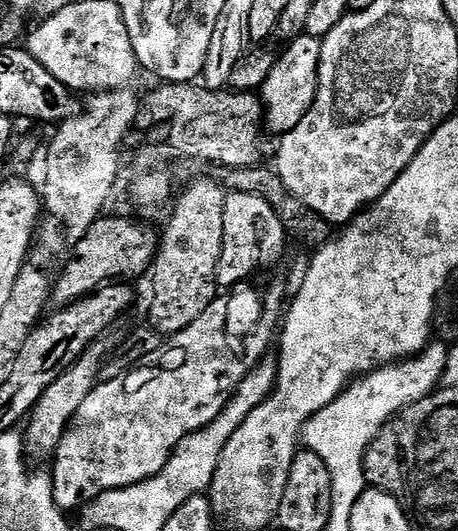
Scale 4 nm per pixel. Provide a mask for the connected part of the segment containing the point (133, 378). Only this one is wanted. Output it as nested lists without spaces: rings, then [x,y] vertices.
[[[238,286],[238,296],[230,300],[230,320],[226,320],[222,328],[218,328],[218,320],[214,320],[214,324],[210,324],[210,320],[206,320],[206,324],[192,322],[194,328],[188,326],[190,332],[178,340],[182,348],[170,352],[162,364],[150,364],[150,368],[133,367],[114,381],[99,382],[92,394],[84,398],[80,410],[76,410],[69,430],[52,457],[56,506],[63,510],[74,507],[81,510],[92,504],[102,492],[139,484],[164,470],[176,446],[196,430],[207,428],[233,398],[240,382],[244,382],[247,374],[269,353],[266,351],[270,348],[270,339],[273,336],[275,339],[283,312],[284,308],[278,304],[278,292],[270,292],[270,300],[266,300],[266,316],[262,316],[262,312],[254,308],[250,286]]]

